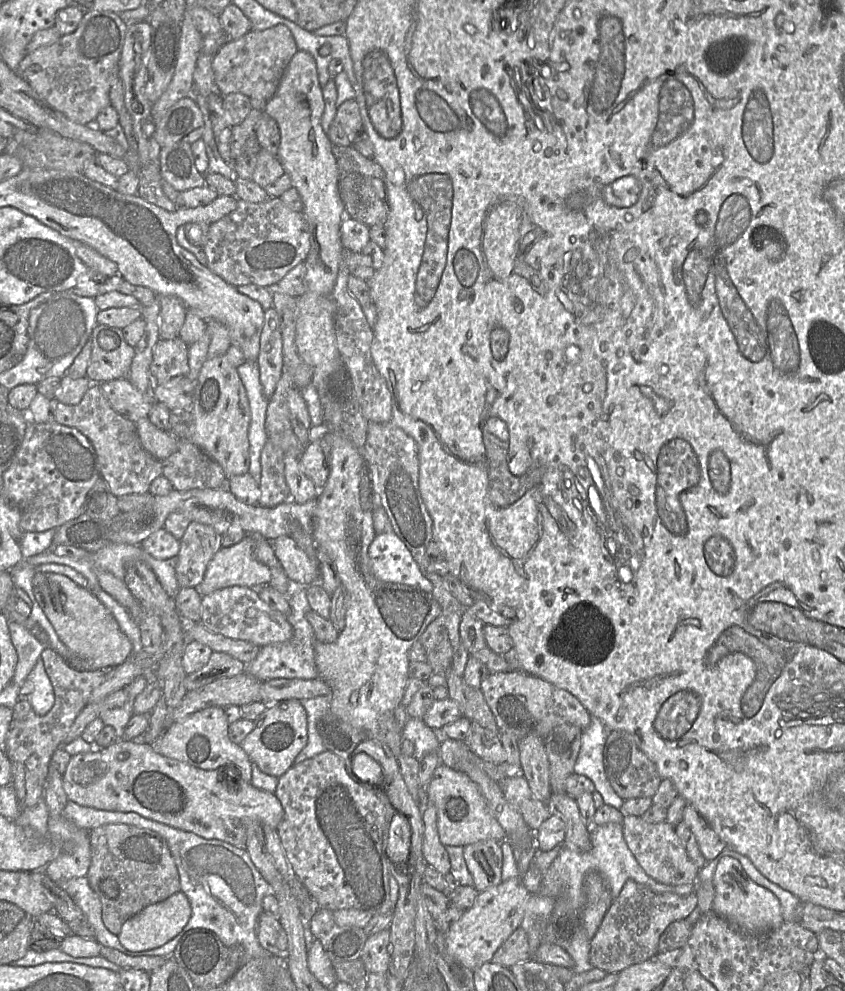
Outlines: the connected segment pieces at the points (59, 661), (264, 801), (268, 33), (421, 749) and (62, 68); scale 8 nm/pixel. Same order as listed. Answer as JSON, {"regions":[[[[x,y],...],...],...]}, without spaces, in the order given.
{"regions":[[[[48,646],[41,653],[41,660],[53,687],[54,705],[47,714],[39,716],[26,698],[20,698],[13,708],[12,720],[2,748],[11,767],[14,762],[22,764],[45,788],[53,753],[62,745],[76,717],[89,703],[92,691],[104,681],[108,670],[77,671]]],[[[116,740],[101,749],[71,756],[62,775],[68,801],[98,810],[135,812],[145,818],[192,832],[205,839],[217,839],[238,848],[246,848],[246,819],[256,819],[263,827],[277,829],[284,810],[274,793],[243,782],[236,767],[228,764],[216,770],[203,770],[160,754],[156,747],[142,740]]],[[[282,24],[263,31],[251,30],[238,39],[226,40],[212,59],[216,90],[222,96],[243,94],[249,99],[268,101],[275,94],[290,60],[297,51],[293,35]]],[[[408,718],[402,737],[414,744],[414,758],[419,762],[428,754],[438,752],[442,738],[438,731],[429,728],[421,719]]],[[[92,10],[84,13],[77,29],[52,44],[27,52],[17,74],[54,109],[70,120],[86,125],[96,120],[110,102],[110,88],[119,75],[128,25],[118,13]]]]}

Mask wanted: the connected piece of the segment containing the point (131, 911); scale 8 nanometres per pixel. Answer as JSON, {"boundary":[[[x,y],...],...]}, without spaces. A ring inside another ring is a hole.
{"boundary":[[[108,824],[89,831],[91,864],[86,877],[101,902],[101,917],[109,932],[118,936],[122,925],[149,905],[180,891],[177,867],[166,841],[156,832],[127,824]]]}

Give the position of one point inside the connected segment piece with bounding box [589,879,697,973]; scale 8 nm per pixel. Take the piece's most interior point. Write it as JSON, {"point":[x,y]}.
{"point":[629,933]}

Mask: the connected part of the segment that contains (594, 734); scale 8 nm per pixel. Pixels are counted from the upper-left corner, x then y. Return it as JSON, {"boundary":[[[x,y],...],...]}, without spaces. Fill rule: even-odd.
{"boundary":[[[591,716],[589,726],[582,731],[581,747],[574,765],[576,774],[585,775],[593,781],[604,803],[620,809],[624,800],[613,790],[605,773],[603,750],[607,737],[607,729],[603,722]]]}

